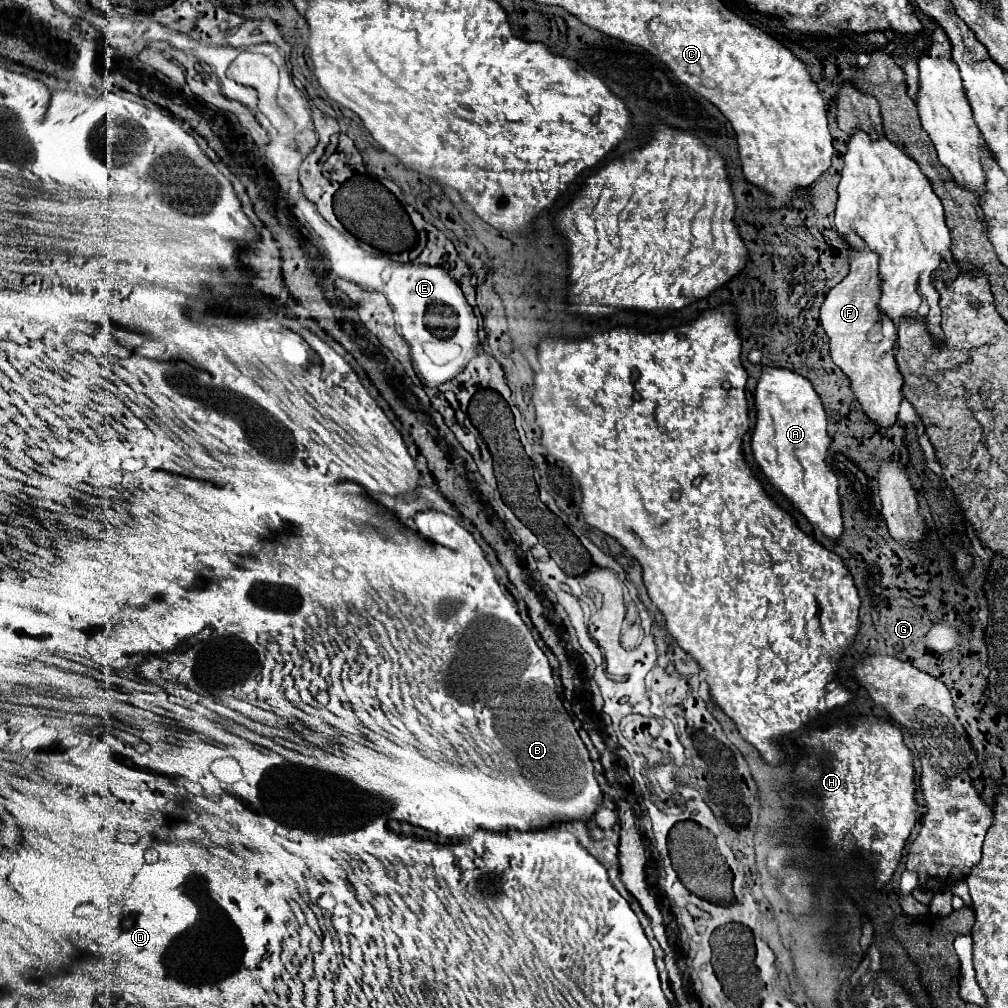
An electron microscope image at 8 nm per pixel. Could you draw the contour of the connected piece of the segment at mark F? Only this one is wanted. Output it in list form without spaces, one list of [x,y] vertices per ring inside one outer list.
[[[850,233],[844,243],[850,251],[850,271],[826,295],[820,321],[830,337],[830,357],[850,379],[850,387],[864,415],[878,427],[892,427],[902,401],[902,375],[898,373],[894,353],[890,353],[896,345],[896,327],[876,309],[880,299],[878,257],[856,233]]]

